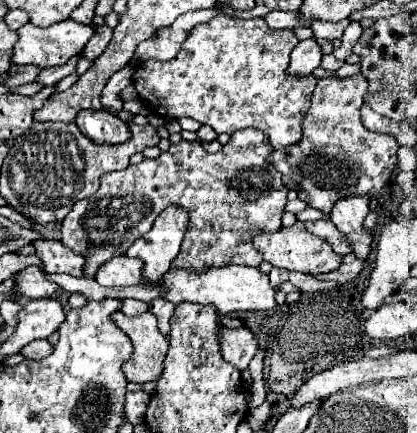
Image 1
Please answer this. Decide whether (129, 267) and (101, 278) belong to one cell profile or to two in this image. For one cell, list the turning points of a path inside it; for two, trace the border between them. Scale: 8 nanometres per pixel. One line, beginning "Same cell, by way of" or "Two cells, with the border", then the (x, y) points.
Same cell, by way of (115, 276)

